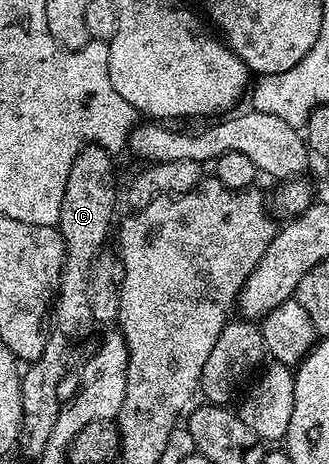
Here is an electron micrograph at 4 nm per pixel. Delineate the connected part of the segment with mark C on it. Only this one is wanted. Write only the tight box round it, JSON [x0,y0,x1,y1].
[21,143,116,431]

